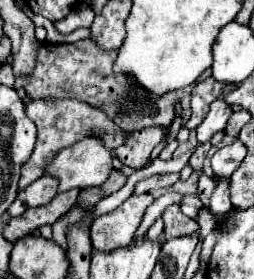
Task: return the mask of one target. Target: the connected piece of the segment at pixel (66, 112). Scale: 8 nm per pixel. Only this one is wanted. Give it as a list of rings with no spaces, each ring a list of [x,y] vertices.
[[[29,99],[25,101],[25,115],[37,127],[37,143],[33,155],[21,167],[19,189],[25,189],[27,185],[31,185],[35,179],[41,177],[41,167],[45,167],[45,161],[49,161],[53,153],[75,145],[81,137],[97,137],[103,143],[103,147],[109,151],[115,151],[129,139],[129,133],[121,131],[119,125],[111,117],[107,117],[101,109],[95,109],[89,103],[75,99]]]

